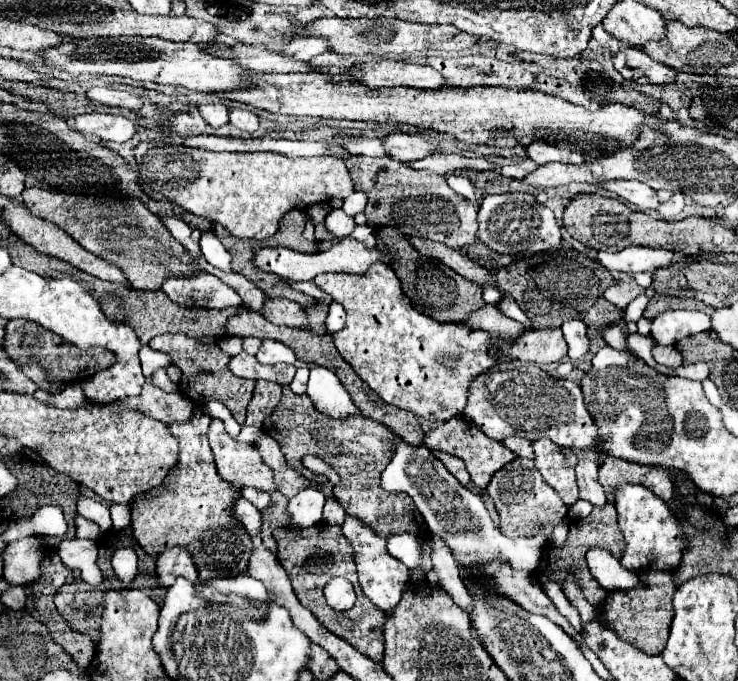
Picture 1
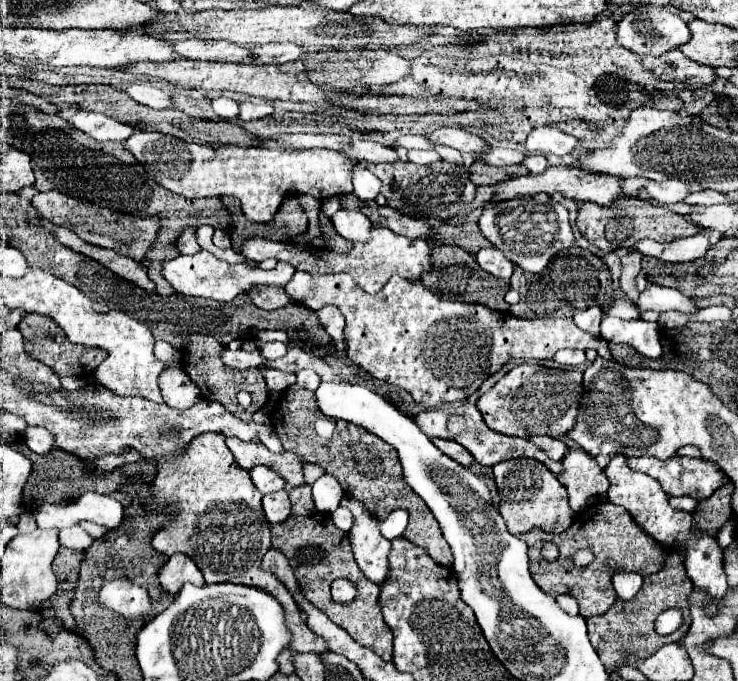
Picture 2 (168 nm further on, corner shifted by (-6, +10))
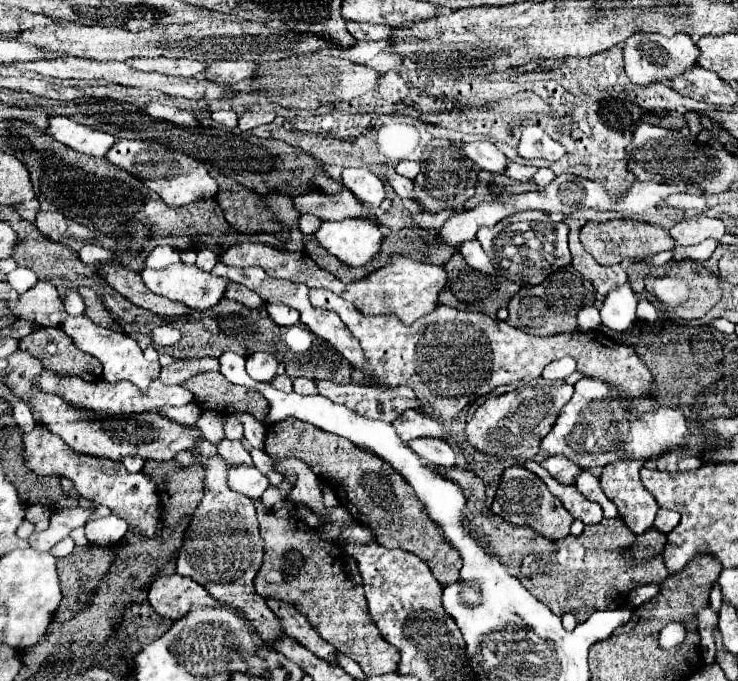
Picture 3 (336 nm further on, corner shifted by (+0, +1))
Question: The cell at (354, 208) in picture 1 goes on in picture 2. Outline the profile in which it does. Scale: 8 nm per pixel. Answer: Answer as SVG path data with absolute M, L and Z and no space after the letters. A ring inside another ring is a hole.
M356 163L352 167L352 183L354 183L354 193L360 201L372 201L380 195L382 181L366 169L364 163Z

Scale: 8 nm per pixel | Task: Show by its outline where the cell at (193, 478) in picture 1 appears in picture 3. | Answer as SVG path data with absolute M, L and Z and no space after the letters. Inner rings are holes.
M182 450L174 458L182 468L192 464L204 466L204 496L200 506L194 510L190 528L184 534L184 542L180 546L180 554L176 560L176 572L180 576L188 576L202 584L216 602L232 604L244 612L246 618L252 618L260 626L260 638L266 644L272 644L284 638L280 618L266 606L264 598L254 590L254 576L262 564L264 542L258 532L256 522L256 506L254 502L230 490L228 486L228 464L216 456L202 456L192 450Z

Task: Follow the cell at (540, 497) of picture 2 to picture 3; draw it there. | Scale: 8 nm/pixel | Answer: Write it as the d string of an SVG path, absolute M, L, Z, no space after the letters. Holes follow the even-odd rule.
M510 466L510 468L504 470L504 474L500 478L500 486L496 490L496 498L490 506L490 510L494 514L502 516L504 520L508 520L510 524L530 526L540 536L544 536L546 540L552 540L552 542L568 536L570 534L570 524L574 522L572 514L548 490L548 486L536 474L532 474L530 470L526 470L522 466Z

